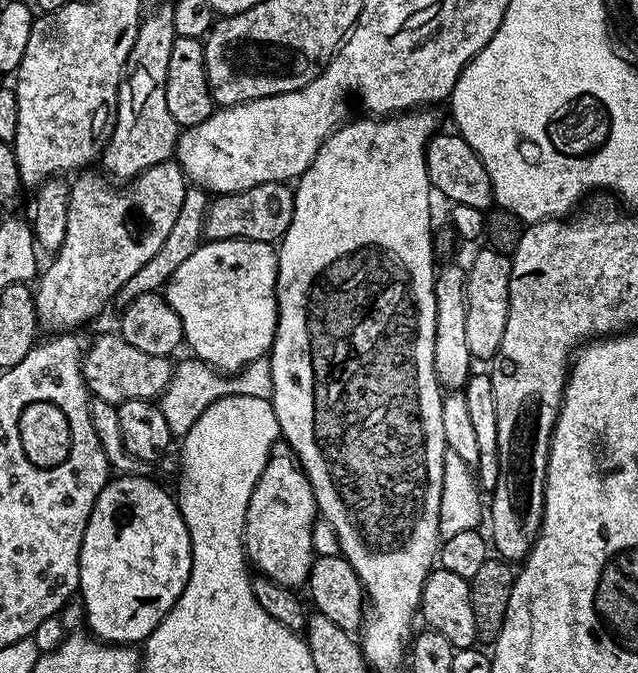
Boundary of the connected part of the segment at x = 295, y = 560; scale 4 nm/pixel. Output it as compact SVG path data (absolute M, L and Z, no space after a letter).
M278 442L273 448L246 510L244 547L251 565L276 583L303 587L312 575L315 553L312 548L312 526L318 520L314 490L291 448Z

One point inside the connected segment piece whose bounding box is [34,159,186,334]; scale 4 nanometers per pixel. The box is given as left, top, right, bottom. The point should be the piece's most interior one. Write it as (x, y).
(110, 234)

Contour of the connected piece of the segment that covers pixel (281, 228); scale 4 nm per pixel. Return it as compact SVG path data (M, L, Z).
M266 182L241 192L217 195L204 219L204 238L209 240L257 240L272 244L286 234L294 214L294 192L287 183Z

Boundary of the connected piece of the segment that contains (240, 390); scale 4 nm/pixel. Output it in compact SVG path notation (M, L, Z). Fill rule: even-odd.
M193 356L173 367L171 382L158 398L166 424L174 438L183 438L201 417L202 411L216 400L228 396L244 396L271 399L273 396L273 370L269 357L252 360L246 367L232 375L220 373L212 365Z

